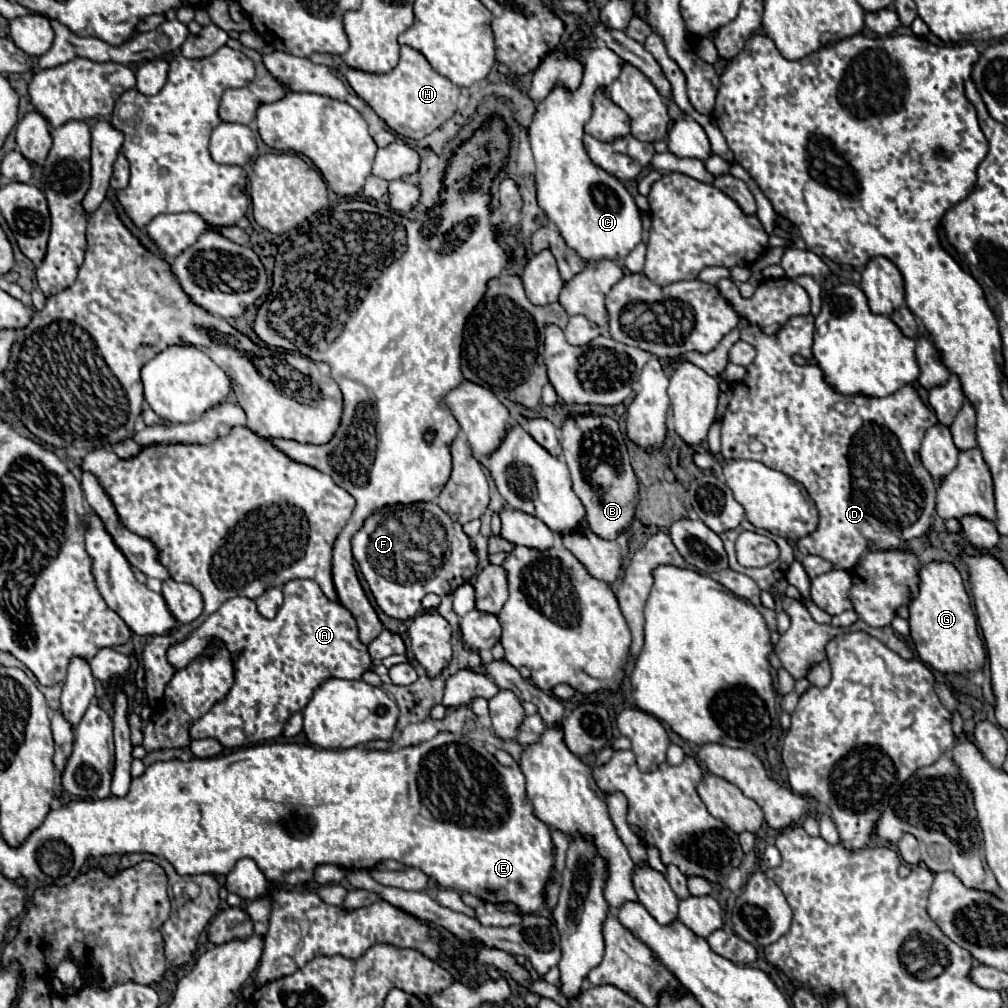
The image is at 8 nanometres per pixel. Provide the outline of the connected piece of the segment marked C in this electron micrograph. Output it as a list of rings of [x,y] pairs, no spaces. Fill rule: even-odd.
[[[609,47],[593,49],[583,67],[583,79],[577,89],[555,85],[551,93],[535,103],[535,115],[529,125],[531,149],[535,157],[537,177],[537,201],[547,217],[557,225],[565,243],[575,249],[587,261],[611,259],[621,263],[643,237],[643,223],[635,199],[625,185],[597,167],[583,145],[585,125],[591,119],[593,99],[597,89],[609,87],[619,77],[623,59]]]

